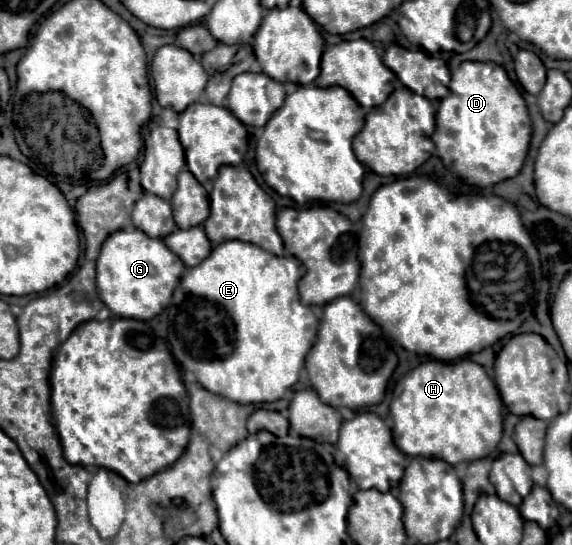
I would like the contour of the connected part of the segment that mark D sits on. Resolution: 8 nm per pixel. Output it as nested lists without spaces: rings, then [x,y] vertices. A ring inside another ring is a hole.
[[[464,61],[452,73],[450,95],[440,101],[436,113],[432,143],[456,177],[478,189],[516,177],[526,159],[530,137],[526,103],[500,65]]]

